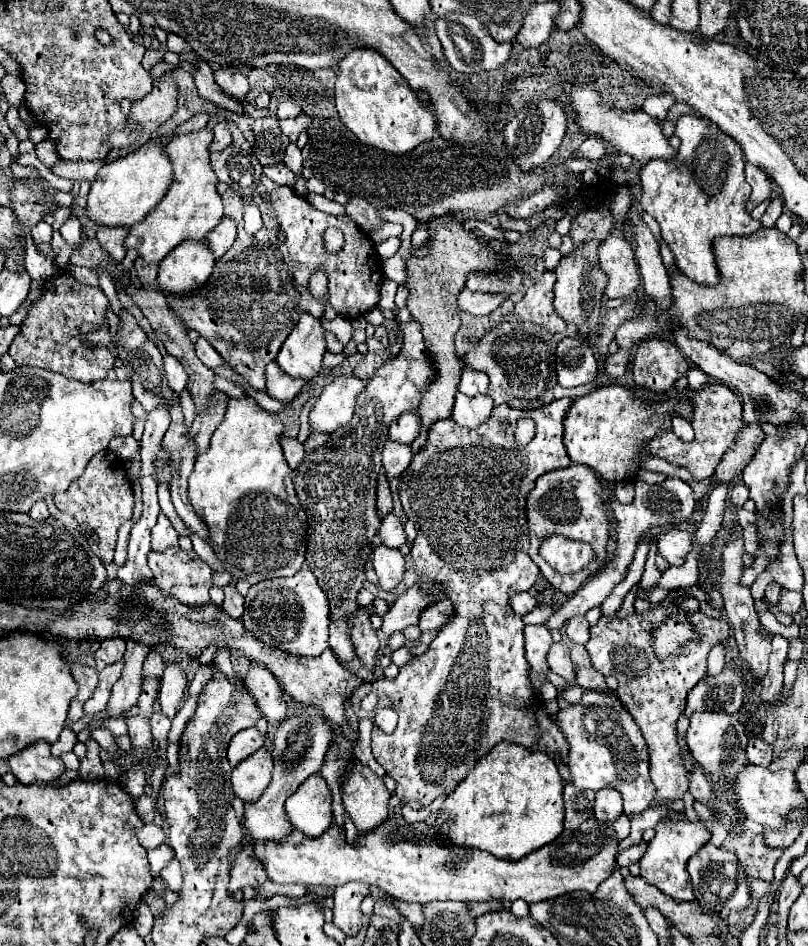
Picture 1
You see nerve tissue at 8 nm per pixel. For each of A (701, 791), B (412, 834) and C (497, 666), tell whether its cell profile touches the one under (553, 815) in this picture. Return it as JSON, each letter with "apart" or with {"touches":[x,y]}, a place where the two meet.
{"A":"apart","B":{"touches":[488,851]},"C":{"touches":[492,749]}}

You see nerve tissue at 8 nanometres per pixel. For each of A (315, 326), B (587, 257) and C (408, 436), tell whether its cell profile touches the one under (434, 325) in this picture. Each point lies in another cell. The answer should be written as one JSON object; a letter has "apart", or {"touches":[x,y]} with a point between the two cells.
{"A":"apart","B":"apart","C":{"touches":[419,424]}}

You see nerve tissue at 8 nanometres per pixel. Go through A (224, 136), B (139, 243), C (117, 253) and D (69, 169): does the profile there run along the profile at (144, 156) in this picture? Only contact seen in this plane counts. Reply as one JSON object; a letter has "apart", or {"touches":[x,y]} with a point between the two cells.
{"A":"apart","B":{"touches":[166,190]},"C":{"touches":[114,226]},"D":{"touches":[97,171]}}

